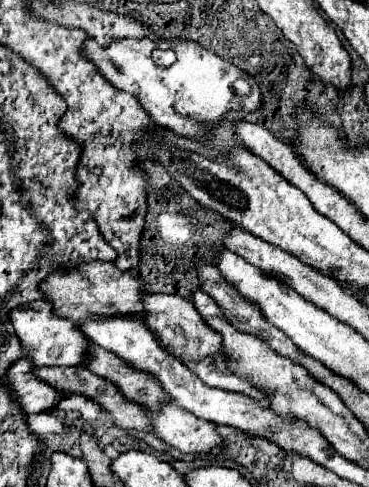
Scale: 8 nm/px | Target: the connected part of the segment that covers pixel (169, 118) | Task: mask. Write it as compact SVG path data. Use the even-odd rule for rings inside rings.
M85 38L81 54L91 60L103 78L123 92L129 92L139 100L147 116L165 128L175 130L181 136L203 136L203 124L223 118L227 110L257 110L261 104L259 86L253 78L241 72L237 66L219 58L215 52L209 52L199 42L183 38L123 38L113 40L109 46L99 46L95 38ZM153 48L173 48L177 60L169 68L159 68L151 60ZM245 78L251 84L251 92L241 96L235 92L233 82Z

